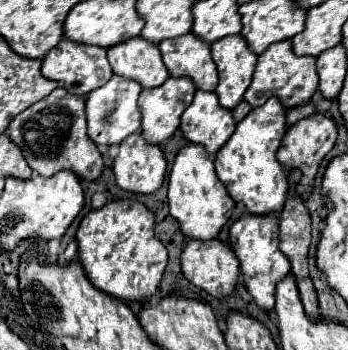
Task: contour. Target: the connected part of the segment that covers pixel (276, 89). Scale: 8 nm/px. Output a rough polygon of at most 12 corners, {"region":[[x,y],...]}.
{"region":[[290,41],[268,47],[244,93],[250,107],[278,97],[282,107],[310,101],[316,59]]}

